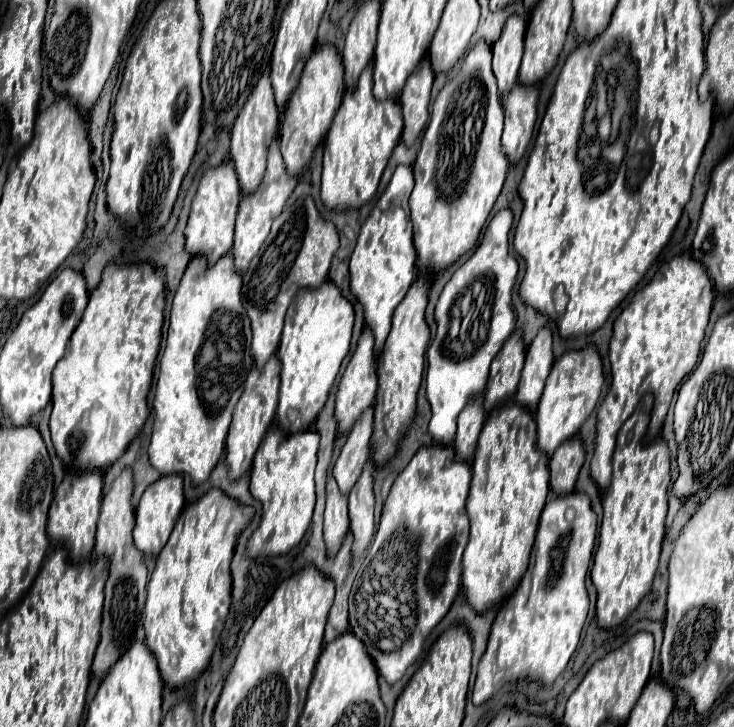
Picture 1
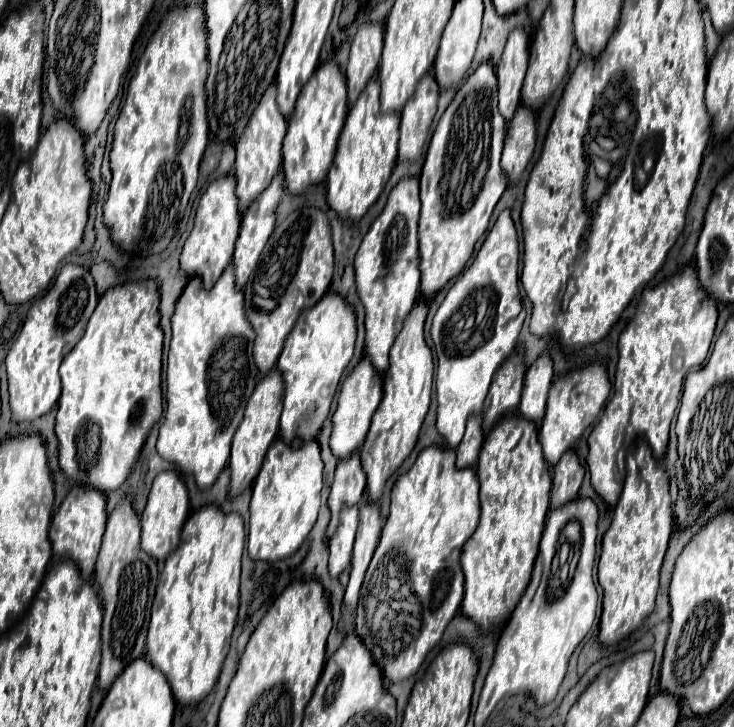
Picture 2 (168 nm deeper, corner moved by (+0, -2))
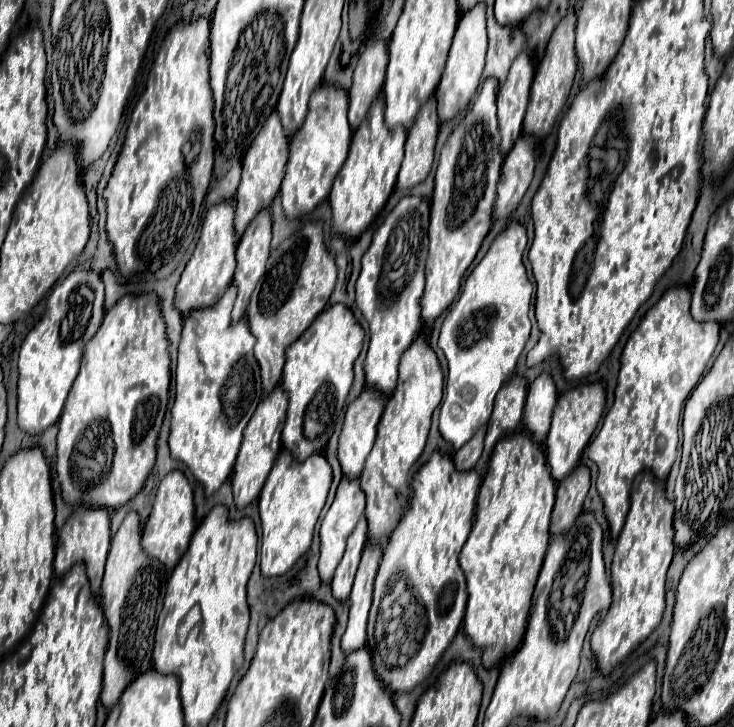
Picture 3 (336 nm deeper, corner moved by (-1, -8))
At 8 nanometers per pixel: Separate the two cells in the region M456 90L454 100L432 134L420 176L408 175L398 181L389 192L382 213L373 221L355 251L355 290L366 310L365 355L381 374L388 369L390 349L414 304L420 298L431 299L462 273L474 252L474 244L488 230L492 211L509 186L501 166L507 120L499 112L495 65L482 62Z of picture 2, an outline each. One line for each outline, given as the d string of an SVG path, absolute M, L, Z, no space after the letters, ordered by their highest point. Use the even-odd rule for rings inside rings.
M482 62L476 67L473 74L465 77L463 83L456 90L454 100L442 114L442 118L439 119L434 134L432 134L419 176L421 203L417 229L421 273L419 291L426 301L462 273L465 264L474 252L474 244L488 230L492 211L509 186L508 178L501 166L507 120L499 112L495 65L490 62Z
M403 177L389 193L382 213L363 236L353 260L355 290L366 310L365 355L370 357L372 366L381 374L388 369L390 349L402 330L404 319L422 298L417 236L421 210L419 177Z

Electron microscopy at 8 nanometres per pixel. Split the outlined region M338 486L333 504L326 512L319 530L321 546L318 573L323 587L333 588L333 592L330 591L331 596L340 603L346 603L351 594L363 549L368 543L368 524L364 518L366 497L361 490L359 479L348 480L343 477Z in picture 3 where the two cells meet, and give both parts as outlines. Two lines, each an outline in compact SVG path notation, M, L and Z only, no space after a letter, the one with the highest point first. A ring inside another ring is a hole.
M343 477L338 486L333 504L331 504L329 511L326 512L327 514L325 514L319 530L321 546L318 573L320 574L323 587L328 587L332 582L337 565L345 553L347 540L351 533L354 532L358 521L364 517L366 507L366 497L363 490L361 490L359 479L348 480L348 478Z
M362 517L347 540L345 553L337 565L332 582L328 586L329 589L333 588L333 592L330 591L331 596L340 603L346 603L350 597L361 555L366 543L368 543L367 528L366 519Z

